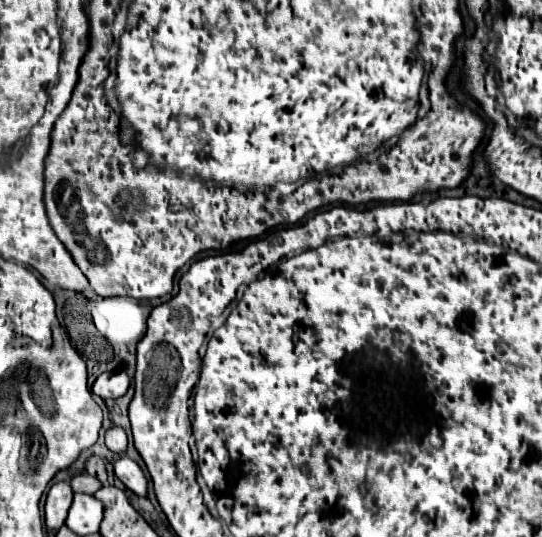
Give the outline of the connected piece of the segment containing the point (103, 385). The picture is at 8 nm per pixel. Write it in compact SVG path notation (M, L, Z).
M111 371L97 377L93 383L93 393L101 399L119 399L129 389L129 377L125 371Z

